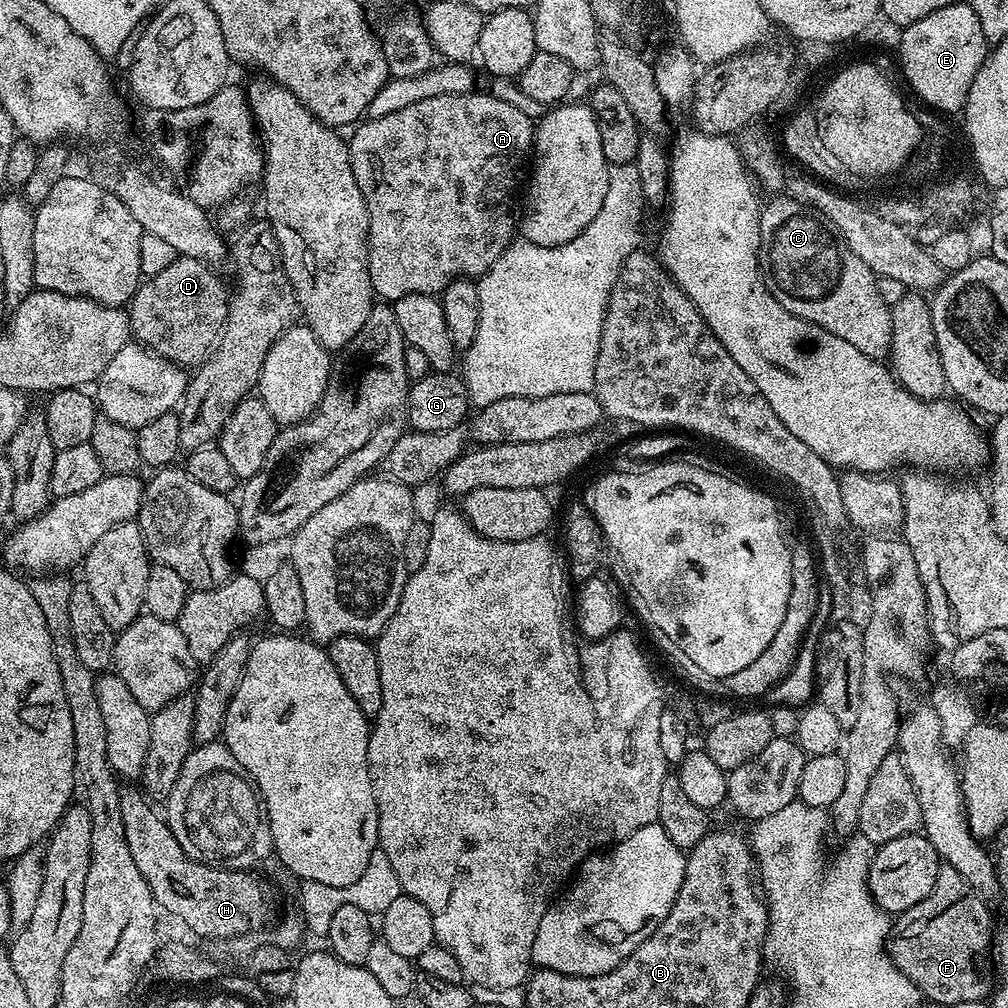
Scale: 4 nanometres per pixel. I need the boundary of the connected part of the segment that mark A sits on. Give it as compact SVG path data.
M480 90L471 92L463 92L457 96L439 96L438 98L425 98L422 102L414 102L410 106L404 107L402 110L394 110L392 114L386 114L384 118L368 118L363 121L355 129L352 140L347 141L348 153L352 159L352 169L354 170L354 178L358 178L358 190L362 190L364 201L366 202L366 210L368 211L368 273L370 274L370 282L372 283L373 293L381 301L395 302L398 298L406 298L406 294L426 294L431 296L443 292L444 287L455 280L465 278L479 278L484 275L486 270L490 270L490 266L494 266L494 262L498 262L498 258L507 250L508 245L512 243L518 232L518 212L512 209L512 195L516 192L516 175L520 172L520 167L525 167L526 157L531 153L534 143L534 120L531 120L526 113L520 108L515 108L508 100L503 100L500 96L483 96Z

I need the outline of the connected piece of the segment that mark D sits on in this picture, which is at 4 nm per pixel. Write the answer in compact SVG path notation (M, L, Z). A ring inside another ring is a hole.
M177 255L166 270L147 277L126 308L132 336L145 349L177 366L199 365L218 338L228 313L229 289L212 272L200 260Z

